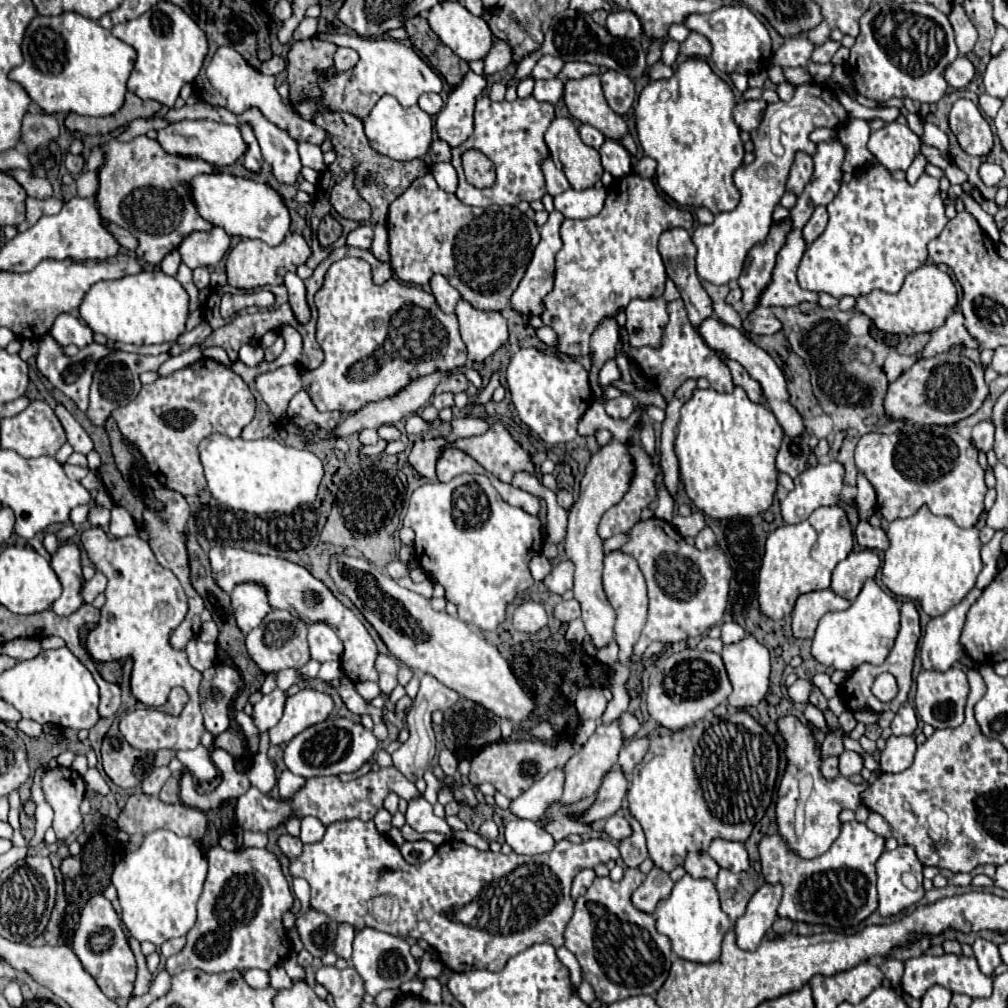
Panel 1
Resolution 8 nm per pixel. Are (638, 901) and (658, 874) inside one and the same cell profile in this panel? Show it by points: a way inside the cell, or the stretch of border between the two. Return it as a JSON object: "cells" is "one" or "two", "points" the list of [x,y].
{"cells":"one","points":[[637,897]]}

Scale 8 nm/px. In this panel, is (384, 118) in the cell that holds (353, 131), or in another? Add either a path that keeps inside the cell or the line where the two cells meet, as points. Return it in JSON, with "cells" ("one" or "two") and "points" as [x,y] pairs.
{"cells":"two","points":[[362,120],[365,135],[371,147],[377,153],[397,161],[412,161],[413,159],[425,158]]}

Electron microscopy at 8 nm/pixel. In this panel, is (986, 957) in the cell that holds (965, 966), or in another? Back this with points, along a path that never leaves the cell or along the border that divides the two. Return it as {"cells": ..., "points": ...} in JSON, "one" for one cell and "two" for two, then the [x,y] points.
{"cells":"two","points":[[974,956],[974,958],[977,960],[977,963],[979,964],[979,969],[985,975],[990,975],[993,977]]}

